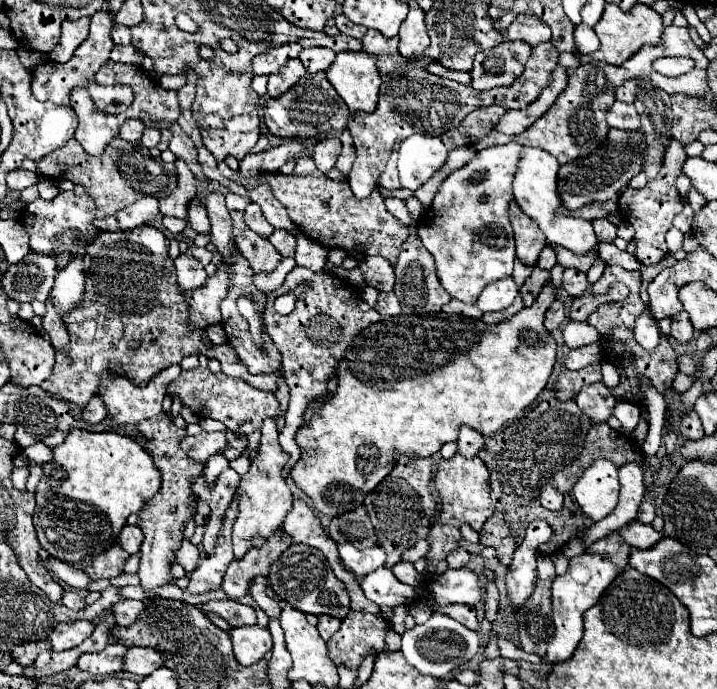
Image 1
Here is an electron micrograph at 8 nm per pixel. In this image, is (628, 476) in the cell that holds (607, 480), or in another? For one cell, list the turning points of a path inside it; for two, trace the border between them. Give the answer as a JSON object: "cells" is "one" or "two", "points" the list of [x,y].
{"cells":"two","points":[[594,521],[602,520],[605,516],[608,516],[618,504],[620,492],[618,469]]}

